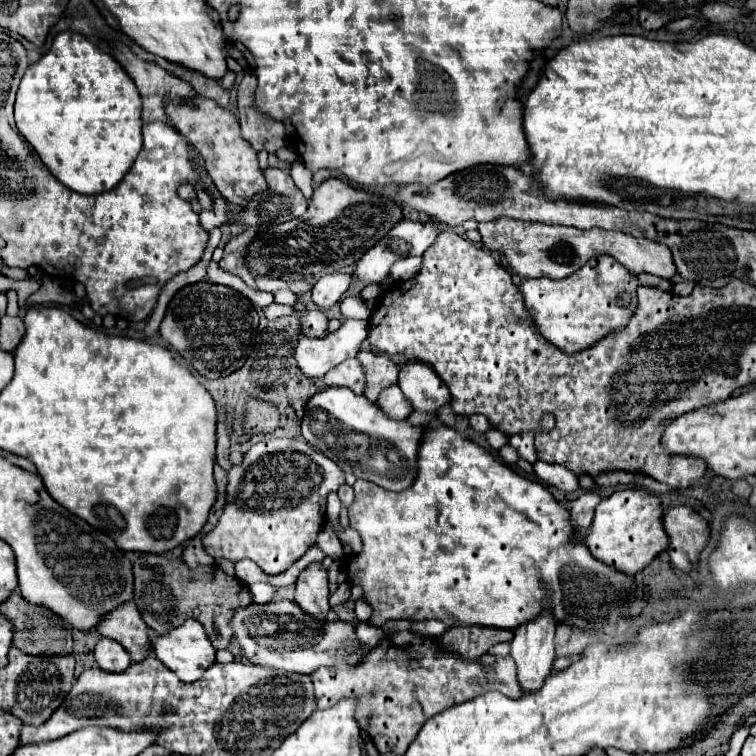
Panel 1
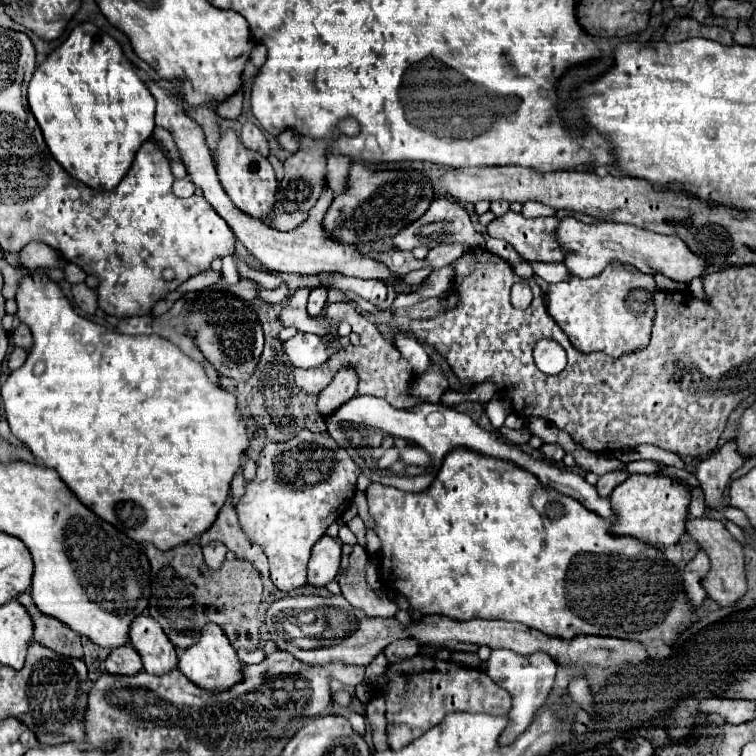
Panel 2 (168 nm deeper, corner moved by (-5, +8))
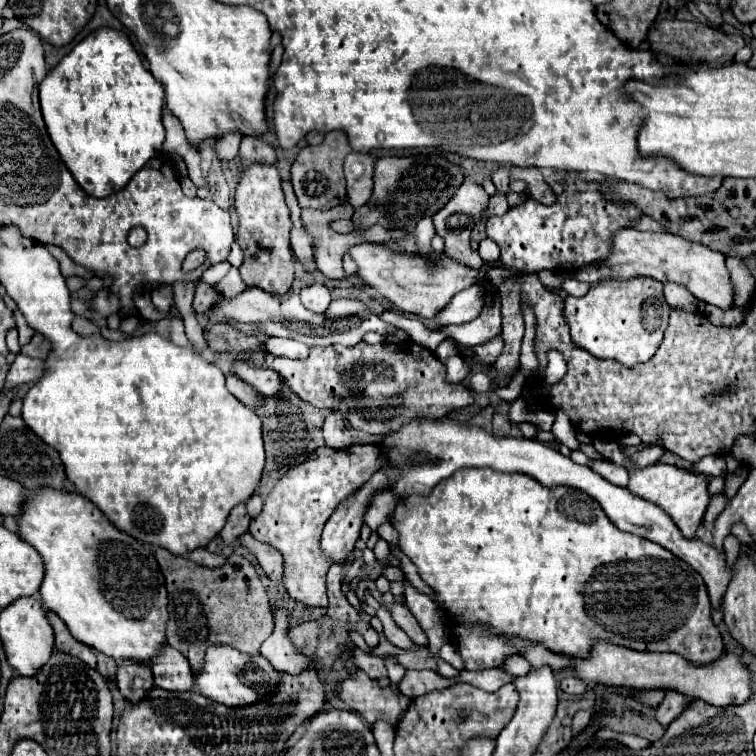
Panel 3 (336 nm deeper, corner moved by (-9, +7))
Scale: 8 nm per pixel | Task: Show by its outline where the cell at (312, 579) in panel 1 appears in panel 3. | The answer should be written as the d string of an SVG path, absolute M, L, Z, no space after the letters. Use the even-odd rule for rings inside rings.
M388 471L374 473L372 479L364 487L360 487L360 491L350 495L328 519L320 539L320 547L324 557L330 559L330 563L334 565L344 563L352 555L354 543L360 537L360 527L364 523L362 513L368 505L368 499L374 491L386 487L388 487Z

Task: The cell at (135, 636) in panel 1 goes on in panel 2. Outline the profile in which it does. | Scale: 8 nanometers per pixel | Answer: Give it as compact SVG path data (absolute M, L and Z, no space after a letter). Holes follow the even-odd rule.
M142 614L132 622L130 642L138 650L148 674L168 674L176 668L178 654L156 620Z

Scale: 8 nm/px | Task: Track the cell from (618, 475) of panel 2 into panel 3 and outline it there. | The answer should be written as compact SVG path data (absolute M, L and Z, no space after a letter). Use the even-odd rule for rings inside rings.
M656 443L656 445L642 447L640 451L636 451L636 453L628 455L628 457L630 457L630 461L632 461L636 467L644 469L644 467L648 467L648 465L654 465L654 463L658 463L658 459L662 457L662 453L664 453L664 449L662 449L662 447Z

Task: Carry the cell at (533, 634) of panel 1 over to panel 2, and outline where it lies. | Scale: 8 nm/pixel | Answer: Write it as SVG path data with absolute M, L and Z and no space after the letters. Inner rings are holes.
M508 649L492 650L492 656L486 662L486 672L490 670L490 678L498 686L504 686L504 690L508 690L508 694L512 694L512 710L508 712L508 726L506 726L504 734L500 736L502 746L512 744L532 724L536 710L540 710L540 706L544 706L544 702L554 686L556 668L558 668L556 662L546 652L536 652L536 654L525 656Z

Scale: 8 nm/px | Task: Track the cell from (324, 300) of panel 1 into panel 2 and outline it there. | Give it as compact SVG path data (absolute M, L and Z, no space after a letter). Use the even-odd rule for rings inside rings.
M314 288L308 298L308 314L320 316L320 312L326 304L326 298L328 298L328 288Z

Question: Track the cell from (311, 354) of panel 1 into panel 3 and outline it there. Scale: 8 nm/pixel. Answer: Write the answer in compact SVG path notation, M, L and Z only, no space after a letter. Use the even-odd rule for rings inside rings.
M270 337L264 343L264 349L276 357L288 357L288 359L298 359L298 361L304 361L310 355L308 345L300 341L292 341L292 339L280 339L280 337Z

